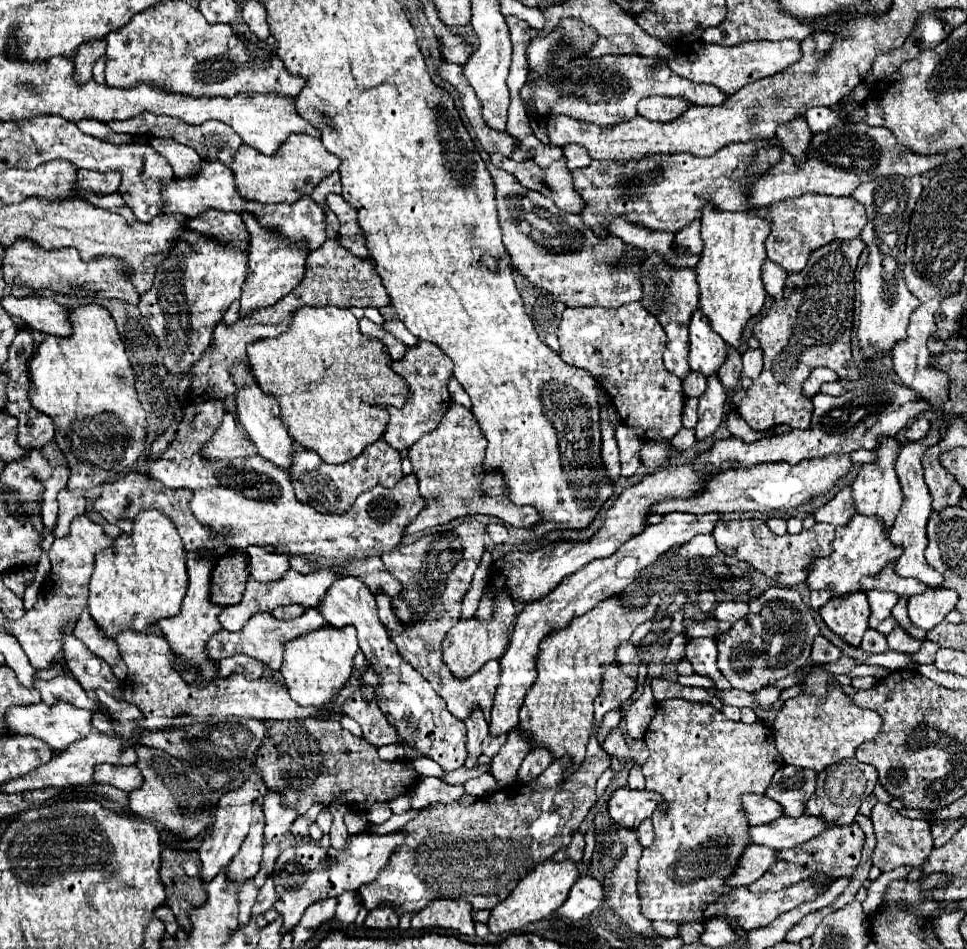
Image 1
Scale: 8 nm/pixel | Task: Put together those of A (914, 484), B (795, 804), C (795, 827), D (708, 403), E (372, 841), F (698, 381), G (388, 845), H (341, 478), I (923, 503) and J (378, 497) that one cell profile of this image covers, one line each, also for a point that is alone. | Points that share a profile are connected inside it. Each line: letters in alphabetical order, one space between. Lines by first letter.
A I
B
C
D
E G
F
H
J

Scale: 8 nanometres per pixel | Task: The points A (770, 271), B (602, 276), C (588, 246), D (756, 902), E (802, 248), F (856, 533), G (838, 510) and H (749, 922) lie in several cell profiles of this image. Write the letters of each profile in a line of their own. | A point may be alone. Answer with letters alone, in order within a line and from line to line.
A
B C
D H
E
F
G

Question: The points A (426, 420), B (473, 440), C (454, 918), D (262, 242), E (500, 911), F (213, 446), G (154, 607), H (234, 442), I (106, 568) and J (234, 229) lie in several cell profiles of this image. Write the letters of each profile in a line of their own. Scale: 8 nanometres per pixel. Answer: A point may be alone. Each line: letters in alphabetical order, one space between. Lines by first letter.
A
B
C
D
E
F H
G I
J

